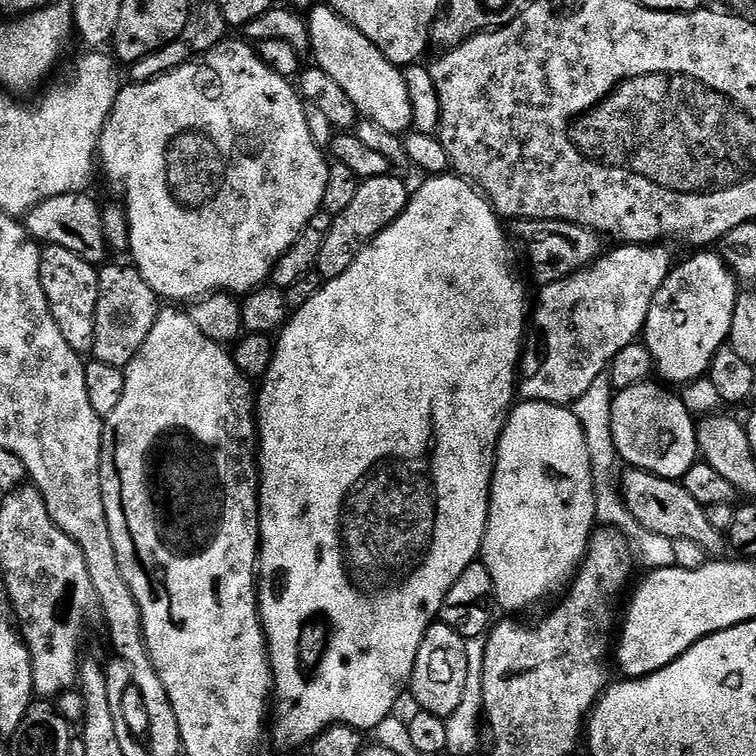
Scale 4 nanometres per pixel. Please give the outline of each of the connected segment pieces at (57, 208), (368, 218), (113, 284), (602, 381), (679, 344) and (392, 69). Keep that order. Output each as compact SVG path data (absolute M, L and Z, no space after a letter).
M87 191L58 194L28 211L26 227L32 239L41 245L62 246L66 250L74 250L86 262L100 266L109 259L110 251L103 233L103 211L88 197Z
M395 174L362 180L358 186L358 194L351 200L350 206L342 210L342 214L331 217L332 225L324 232L322 250L318 250L315 271L325 281L341 276L358 258L358 254L386 226L390 226L404 212L410 199L410 188L407 188Z
M105 263L99 269L98 310L94 318L94 346L91 355L98 362L106 362L106 366L125 369L134 354L138 354L142 342L146 342L146 334L150 334L162 308L154 290L150 290L136 267L127 263L112 263Z
M602 375L571 405L571 410L578 418L582 426L582 434L586 434L586 446L590 450L590 462L592 463L592 481L594 482L594 494L596 495L596 522L605 528L614 528L624 537L637 565L645 564L645 569L671 568L674 565L674 546L672 541L646 530L646 526L639 524L630 514L630 510L620 497L620 485L618 483L618 457L614 446L614 434L612 433L612 401L614 389L607 375Z
M697 251L689 260L684 260L681 264L679 261L673 267L666 282L662 282L658 294L654 294L654 298L650 302L650 310L646 314L642 333L642 342L652 355L652 363L658 376L660 372L659 379L661 381L667 382L669 385L683 386L707 377L708 367L714 354L718 354L718 350L727 345L730 334L730 318L734 318L737 295L738 281L726 266L723 258L715 251Z
M317 3L316 7L307 13L308 47L313 56L315 67L326 70L338 86L346 93L346 98L354 102L357 113L370 122L378 122L382 130L404 134L412 128L412 111L410 110L410 94L406 94L404 73L397 65L391 64L350 22L346 22L327 3Z

